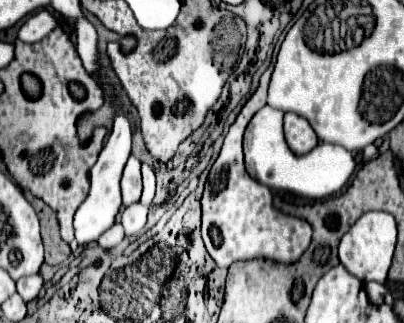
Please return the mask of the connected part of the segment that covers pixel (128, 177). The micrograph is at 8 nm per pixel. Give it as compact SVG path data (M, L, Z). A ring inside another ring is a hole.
M130 156L122 176L122 204L130 206L140 200L142 194L142 178L140 178L140 160Z

